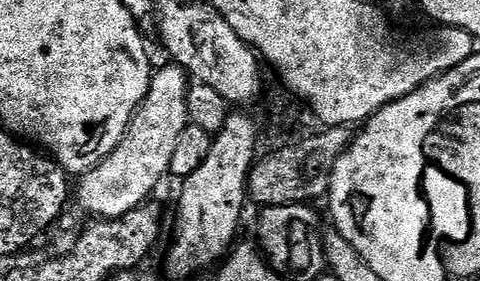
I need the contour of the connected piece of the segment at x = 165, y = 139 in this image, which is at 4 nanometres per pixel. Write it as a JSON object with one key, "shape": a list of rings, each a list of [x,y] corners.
{"shape":[[[166,64],[167,66],[163,66],[154,71],[151,76],[151,83],[149,84],[149,88],[147,89],[147,95],[143,97],[143,102],[139,105],[138,110],[135,111],[135,115],[131,117],[131,123],[129,124],[129,128],[127,129],[127,137],[123,138],[117,144],[117,148],[113,148],[113,152],[111,155],[103,161],[102,164],[95,167],[94,170],[90,170],[88,174],[82,175],[78,179],[79,182],[79,191],[74,191],[73,198],[79,201],[79,206],[84,210],[87,214],[95,214],[91,216],[98,216],[103,220],[110,220],[113,218],[123,218],[129,212],[133,212],[138,206],[144,205],[148,201],[147,198],[151,193],[154,192],[155,189],[159,186],[159,181],[164,177],[165,179],[168,177],[169,171],[171,169],[171,161],[173,160],[173,151],[177,149],[177,140],[181,137],[181,132],[185,132],[185,128],[189,124],[189,119],[187,117],[187,92],[189,89],[189,75],[186,70],[183,69],[182,66],[178,64]]]}

